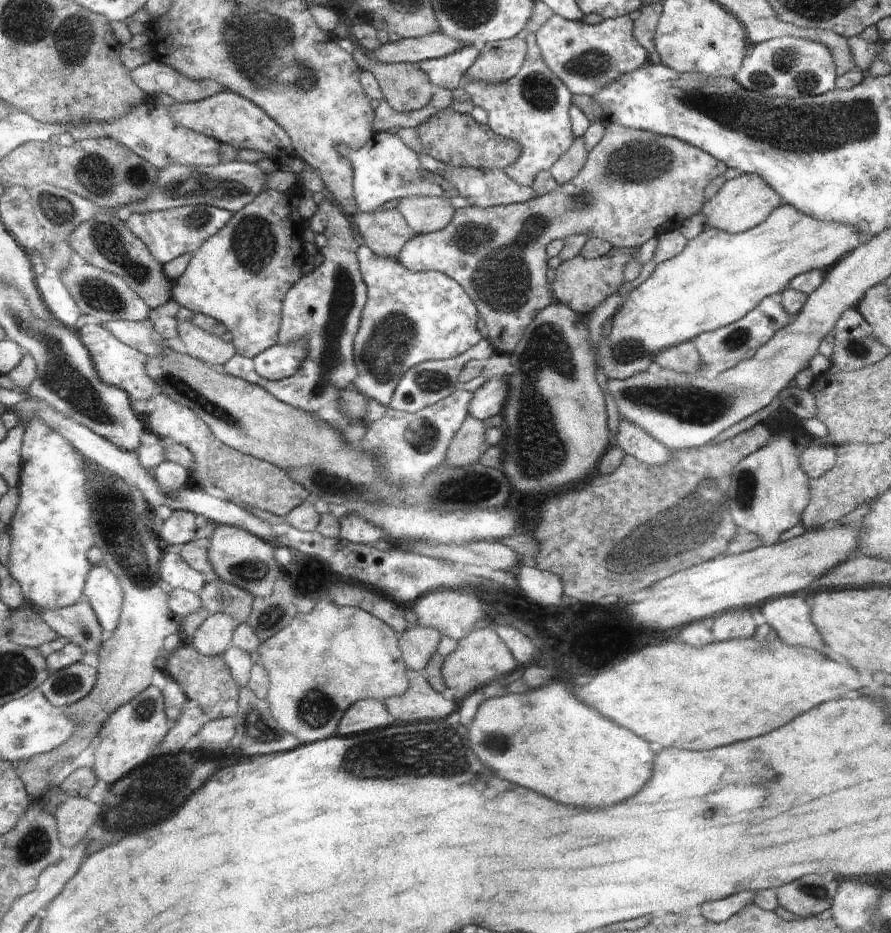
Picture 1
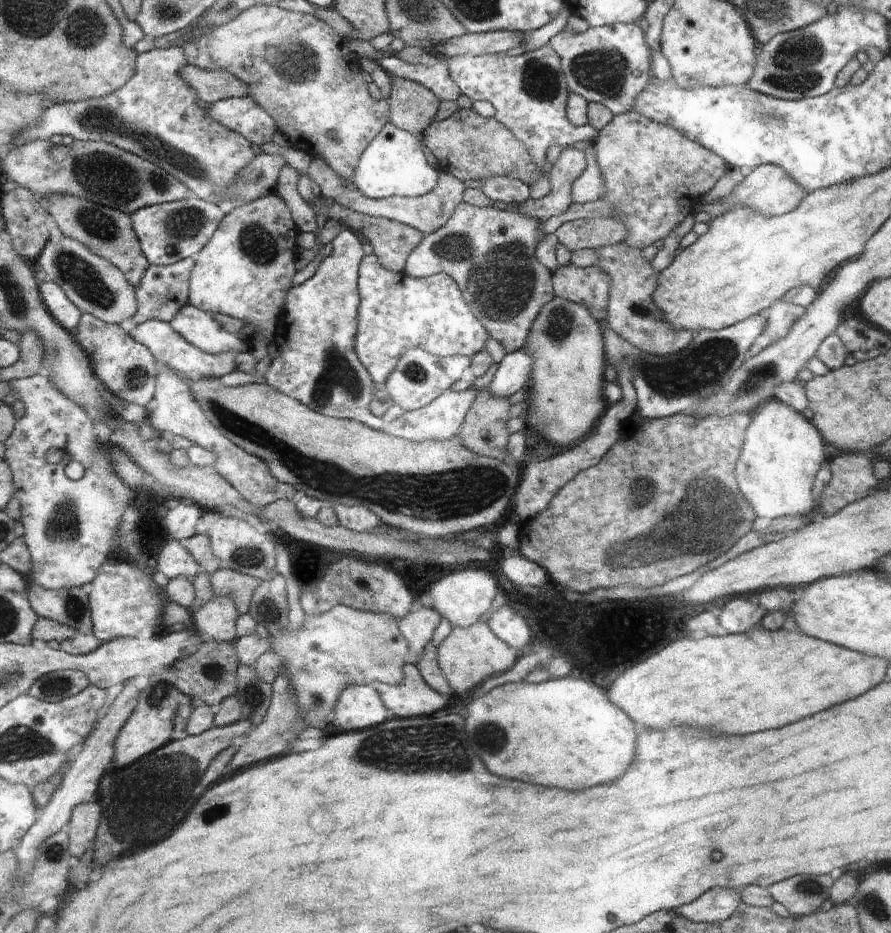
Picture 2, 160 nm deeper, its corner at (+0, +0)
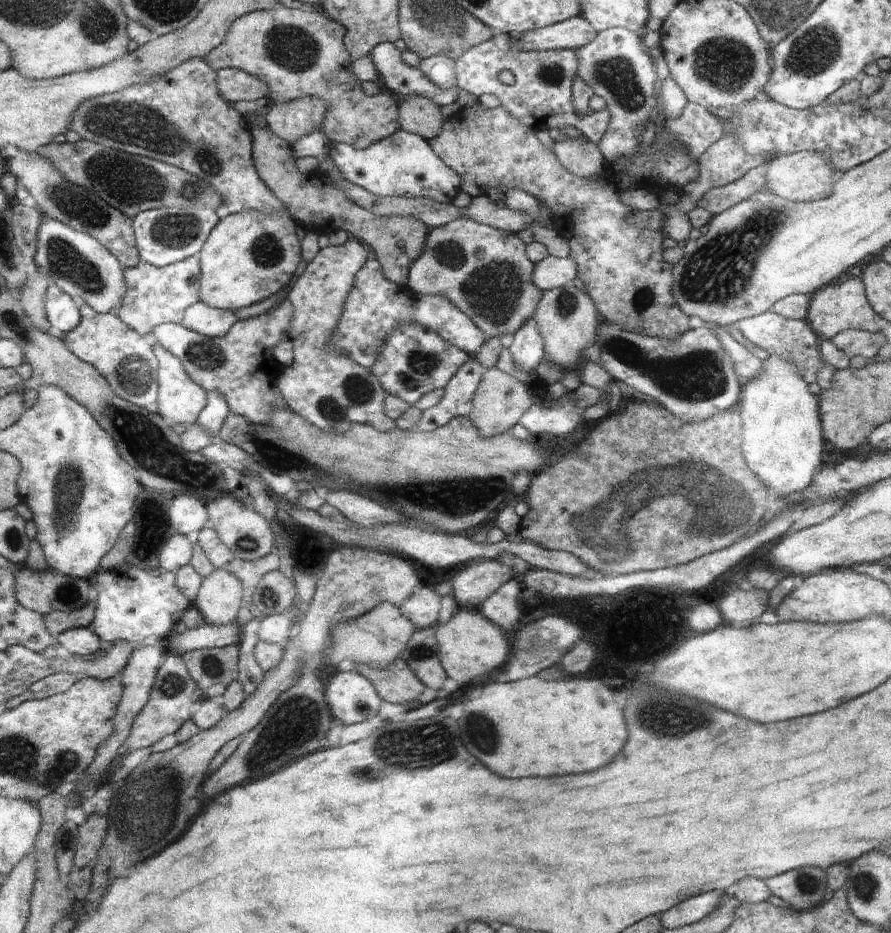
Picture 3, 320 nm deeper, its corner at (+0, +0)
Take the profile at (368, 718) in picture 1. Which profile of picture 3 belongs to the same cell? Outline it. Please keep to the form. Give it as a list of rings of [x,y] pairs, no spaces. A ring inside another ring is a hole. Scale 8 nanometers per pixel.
[[[342,666],[326,690],[331,715],[344,725],[356,724],[378,714],[382,699],[372,683],[350,666]]]

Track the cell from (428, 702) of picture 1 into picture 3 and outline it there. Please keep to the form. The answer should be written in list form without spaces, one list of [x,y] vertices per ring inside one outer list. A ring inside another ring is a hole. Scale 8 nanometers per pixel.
[[[396,658],[396,662],[380,668],[368,663],[352,665],[356,672],[374,684],[381,699],[394,704],[406,704],[416,700],[426,688],[402,658]]]

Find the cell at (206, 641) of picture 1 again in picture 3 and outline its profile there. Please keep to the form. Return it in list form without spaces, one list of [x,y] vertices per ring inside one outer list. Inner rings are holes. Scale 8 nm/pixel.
[[[214,569],[204,577],[193,605],[210,625],[236,622],[242,606],[242,580],[226,569]]]

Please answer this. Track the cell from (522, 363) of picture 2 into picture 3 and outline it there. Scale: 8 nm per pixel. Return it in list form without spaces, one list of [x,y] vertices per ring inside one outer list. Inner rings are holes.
[[[533,317],[526,319],[514,333],[510,350],[515,367],[519,371],[534,372],[546,358],[544,341]]]

